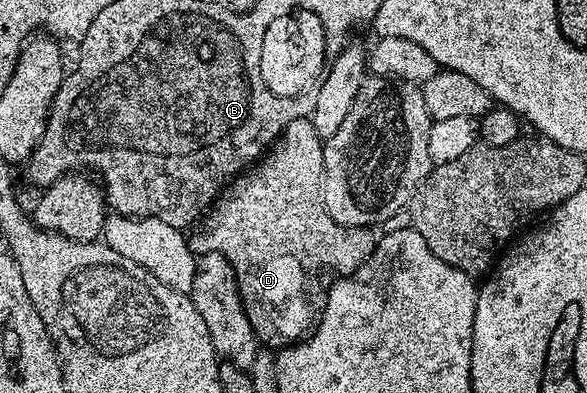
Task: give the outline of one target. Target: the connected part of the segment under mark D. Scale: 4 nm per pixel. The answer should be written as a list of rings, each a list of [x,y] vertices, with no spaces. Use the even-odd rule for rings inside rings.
[[[309,118],[292,120],[292,124],[283,128],[282,135],[274,139],[261,158],[229,184],[223,185],[204,217],[188,234],[190,251],[194,256],[219,254],[234,267],[239,300],[255,339],[262,344],[270,344],[266,342],[274,342],[277,338],[298,340],[311,329],[310,302],[302,291],[302,262],[319,262],[335,270],[335,275],[345,276],[360,268],[360,264],[364,264],[374,251],[376,234],[371,227],[340,225],[332,220],[322,202],[323,145],[324,139],[318,135]]]

